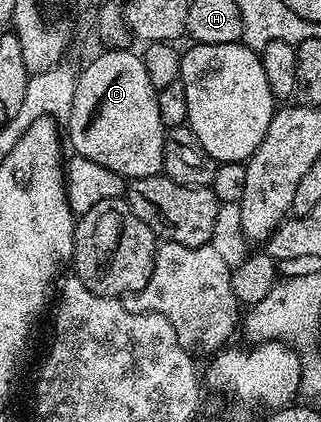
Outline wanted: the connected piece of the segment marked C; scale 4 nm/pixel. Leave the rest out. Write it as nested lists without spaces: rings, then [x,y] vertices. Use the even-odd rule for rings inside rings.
[[[132,48],[105,49],[85,70],[78,72],[74,102],[67,120],[69,141],[73,144],[72,152],[83,159],[92,159],[94,163],[99,163],[126,179],[155,177],[162,172],[167,132],[163,119],[159,119],[158,90],[151,83],[151,75],[147,75],[144,60],[138,54],[136,57],[133,52]]]

